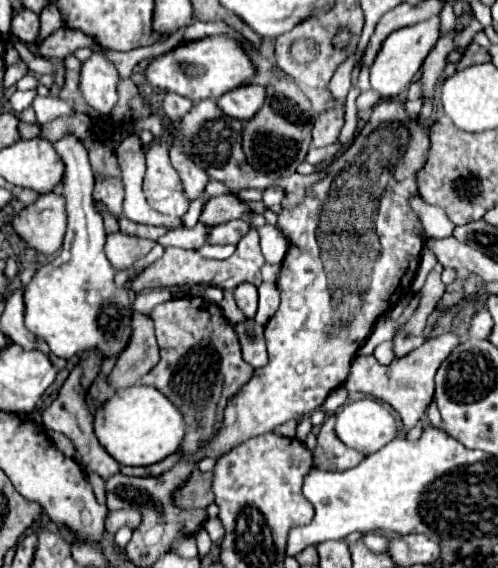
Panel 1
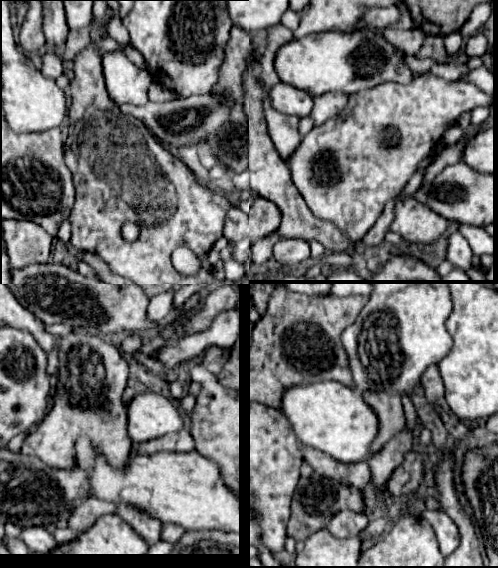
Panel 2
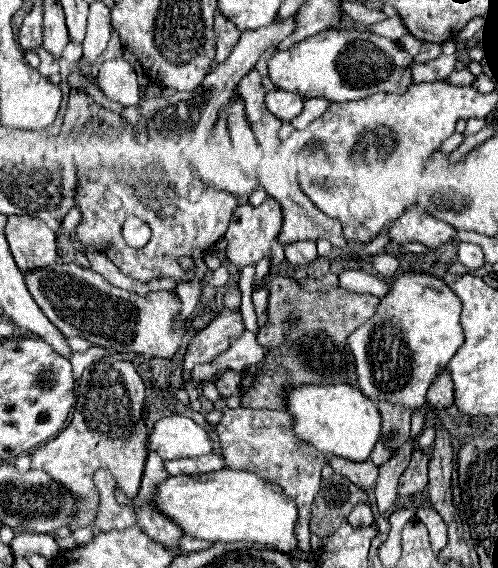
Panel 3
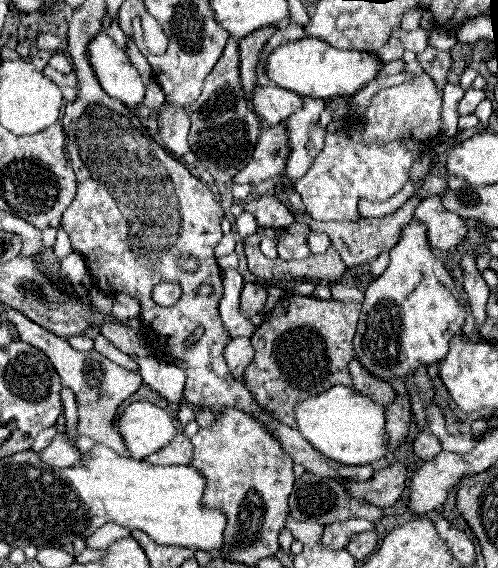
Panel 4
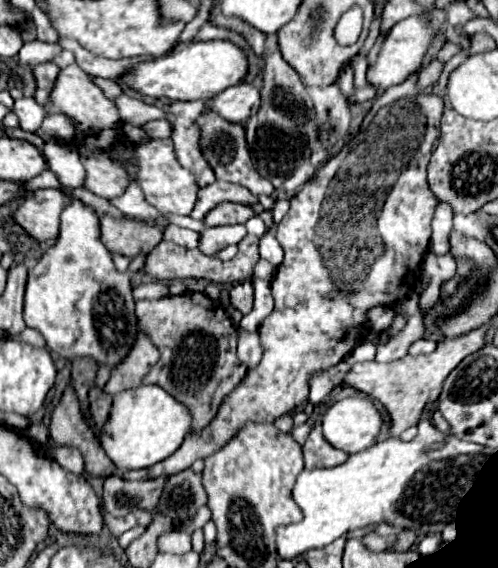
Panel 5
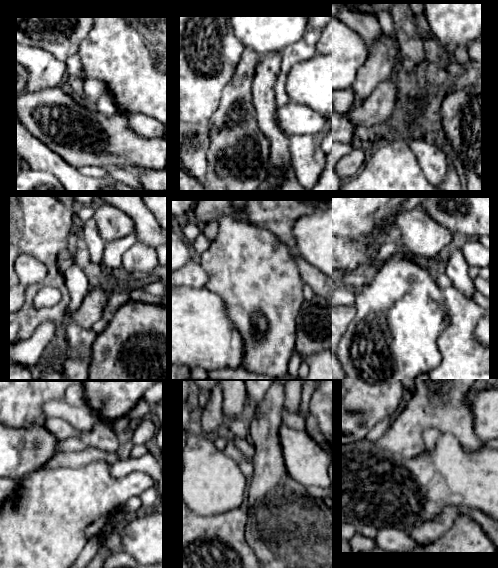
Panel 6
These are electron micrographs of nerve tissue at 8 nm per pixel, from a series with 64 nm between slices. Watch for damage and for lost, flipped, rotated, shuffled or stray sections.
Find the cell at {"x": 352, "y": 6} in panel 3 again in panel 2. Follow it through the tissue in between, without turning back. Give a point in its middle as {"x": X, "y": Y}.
{"x": 379, "y": 18}

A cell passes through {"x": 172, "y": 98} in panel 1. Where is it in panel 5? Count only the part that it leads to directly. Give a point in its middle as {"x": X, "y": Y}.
{"x": 186, "y": 136}

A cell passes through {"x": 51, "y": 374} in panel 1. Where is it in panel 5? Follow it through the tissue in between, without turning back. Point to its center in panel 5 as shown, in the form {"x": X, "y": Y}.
{"x": 10, "y": 375}

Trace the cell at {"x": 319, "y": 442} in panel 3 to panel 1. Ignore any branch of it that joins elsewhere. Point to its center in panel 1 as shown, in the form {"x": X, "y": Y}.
{"x": 138, "y": 426}

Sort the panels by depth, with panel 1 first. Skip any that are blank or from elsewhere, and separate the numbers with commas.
1, 5, 4, 6, 2, 3

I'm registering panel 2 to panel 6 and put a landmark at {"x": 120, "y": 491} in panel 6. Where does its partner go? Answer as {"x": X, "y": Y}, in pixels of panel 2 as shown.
{"x": 451, "y": 106}

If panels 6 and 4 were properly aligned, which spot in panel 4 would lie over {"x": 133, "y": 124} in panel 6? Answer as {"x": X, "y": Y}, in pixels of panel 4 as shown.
{"x": 117, "y": 296}

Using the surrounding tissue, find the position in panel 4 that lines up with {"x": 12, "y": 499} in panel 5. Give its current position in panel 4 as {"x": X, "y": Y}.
{"x": 492, "y": 481}

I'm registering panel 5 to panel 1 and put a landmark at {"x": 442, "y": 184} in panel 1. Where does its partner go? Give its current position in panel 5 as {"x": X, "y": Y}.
{"x": 448, "y": 171}

